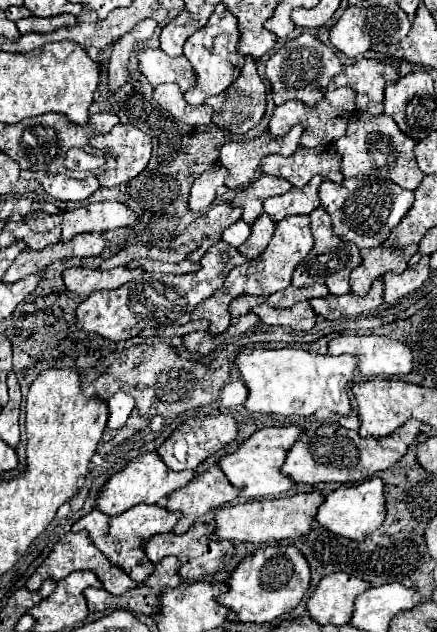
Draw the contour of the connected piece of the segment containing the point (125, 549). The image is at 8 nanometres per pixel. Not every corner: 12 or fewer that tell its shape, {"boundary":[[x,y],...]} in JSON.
{"boundary":[[136,505],[118,517],[94,509],[74,523],[140,583],[154,565],[144,543],[180,513]]}

